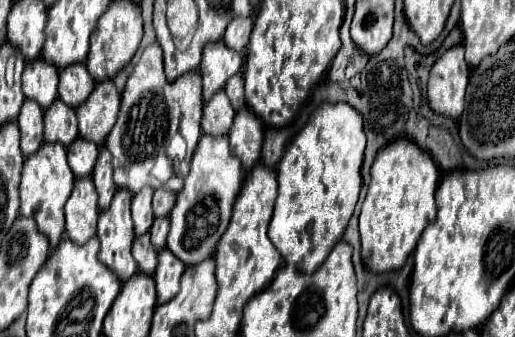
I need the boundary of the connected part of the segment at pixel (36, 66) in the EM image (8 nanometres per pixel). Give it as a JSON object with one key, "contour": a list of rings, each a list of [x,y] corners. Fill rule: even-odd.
{"contour":[[[43,59],[31,61],[25,65],[23,71],[23,93],[27,99],[37,101],[41,109],[47,109],[57,99],[57,79],[57,67],[45,63]]]}

